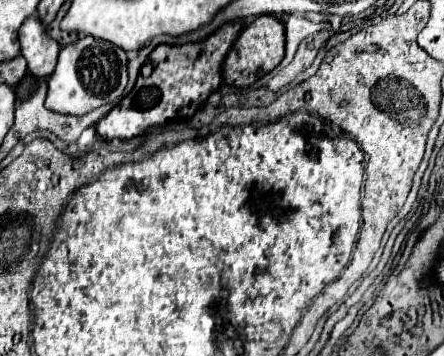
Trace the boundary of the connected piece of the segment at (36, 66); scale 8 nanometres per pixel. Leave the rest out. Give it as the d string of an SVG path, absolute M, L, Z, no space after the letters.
M37 16L27 18L19 28L21 56L27 60L27 68L33 76L45 78L55 70L59 44L45 32Z

